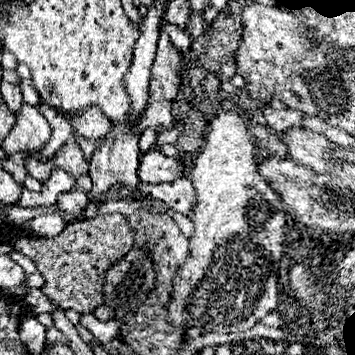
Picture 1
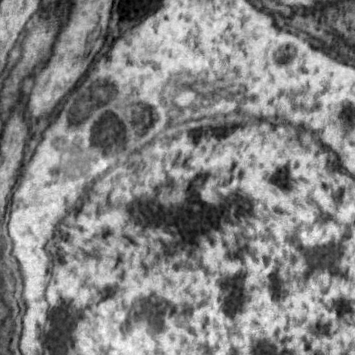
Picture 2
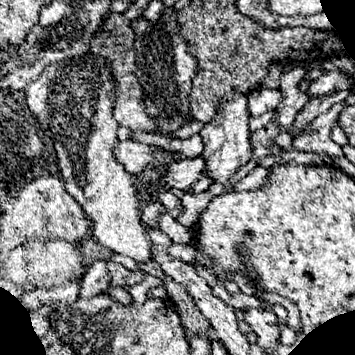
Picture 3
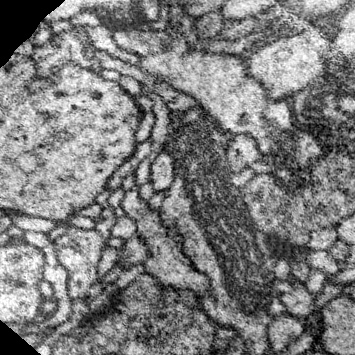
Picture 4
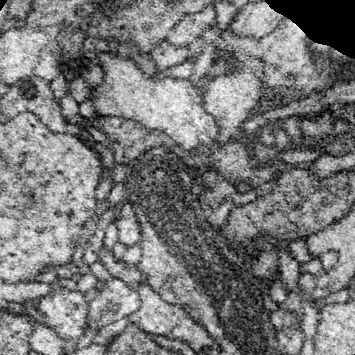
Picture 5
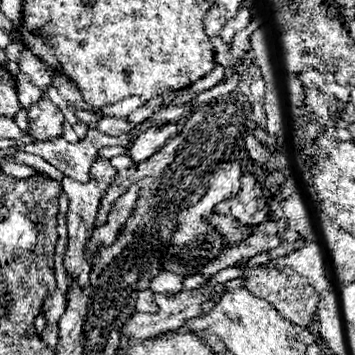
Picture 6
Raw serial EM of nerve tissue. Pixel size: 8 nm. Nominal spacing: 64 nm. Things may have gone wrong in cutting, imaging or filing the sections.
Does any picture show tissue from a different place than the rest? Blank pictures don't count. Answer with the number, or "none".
2

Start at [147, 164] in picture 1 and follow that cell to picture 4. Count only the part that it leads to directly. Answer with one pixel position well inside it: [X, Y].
[162, 168]

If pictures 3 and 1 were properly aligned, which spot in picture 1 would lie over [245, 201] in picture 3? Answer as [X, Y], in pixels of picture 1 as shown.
[114, 115]

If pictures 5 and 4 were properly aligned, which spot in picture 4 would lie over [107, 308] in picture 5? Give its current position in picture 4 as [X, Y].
[121, 257]

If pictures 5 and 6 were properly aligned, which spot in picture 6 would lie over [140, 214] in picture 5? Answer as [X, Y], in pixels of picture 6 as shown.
[174, 142]

